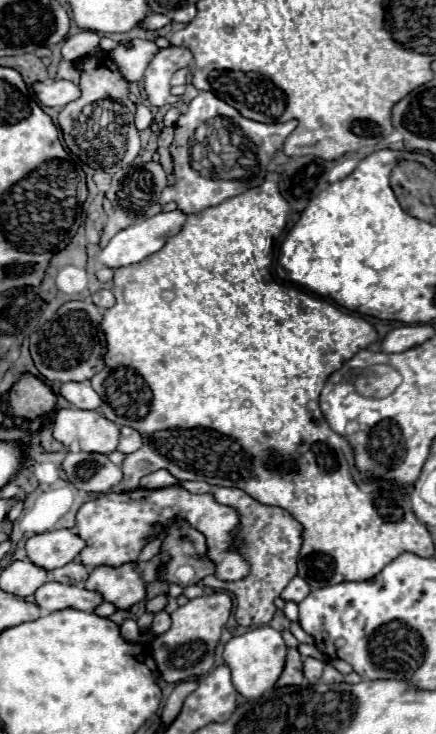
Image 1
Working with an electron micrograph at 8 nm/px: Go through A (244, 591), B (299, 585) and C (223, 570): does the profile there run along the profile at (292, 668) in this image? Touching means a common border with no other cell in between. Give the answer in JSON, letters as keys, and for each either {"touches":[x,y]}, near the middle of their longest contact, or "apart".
{"A":"apart","B":"apart","C":"apart"}

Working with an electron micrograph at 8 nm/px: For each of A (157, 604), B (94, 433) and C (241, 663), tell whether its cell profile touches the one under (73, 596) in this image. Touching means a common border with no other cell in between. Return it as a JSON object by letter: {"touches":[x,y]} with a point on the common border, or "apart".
{"A":"apart","B":"apart","C":"apart"}

